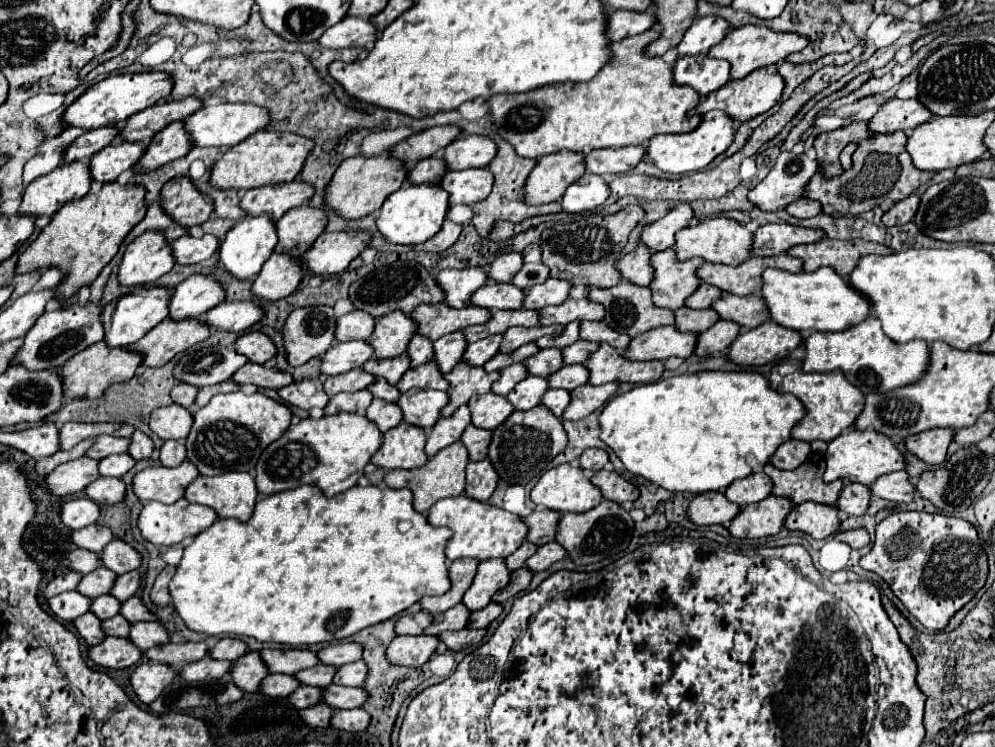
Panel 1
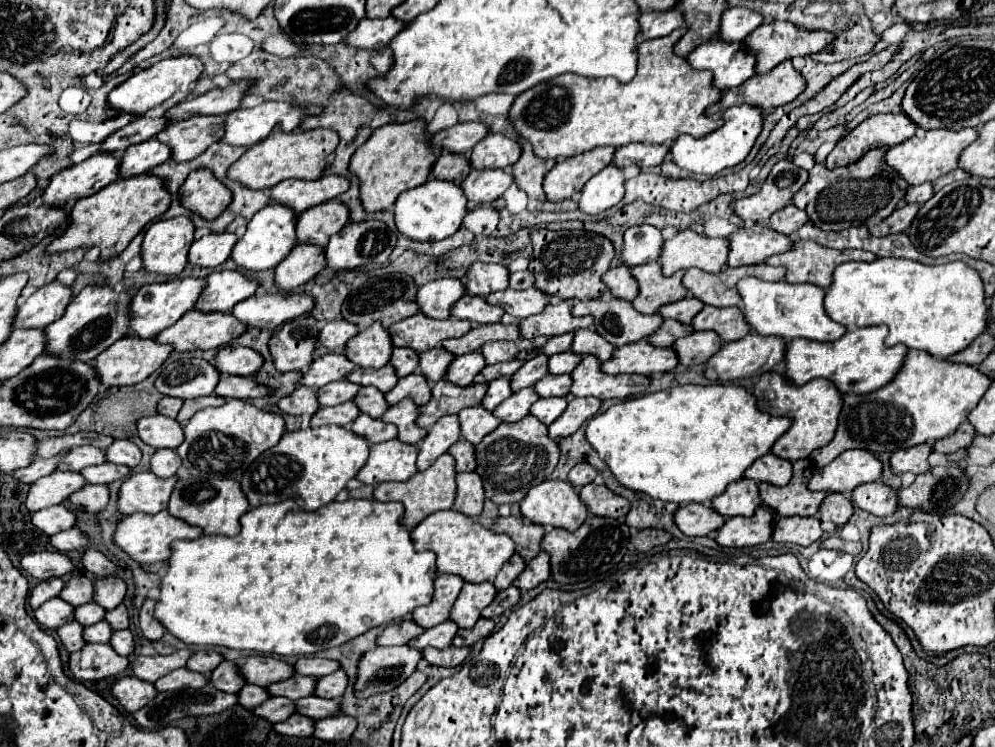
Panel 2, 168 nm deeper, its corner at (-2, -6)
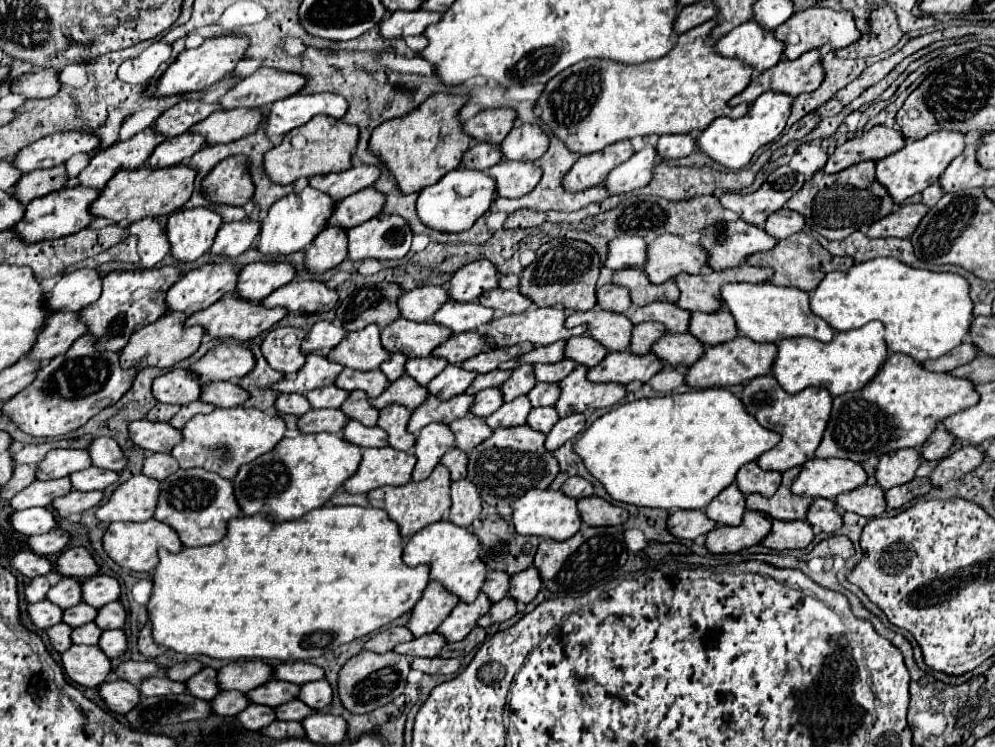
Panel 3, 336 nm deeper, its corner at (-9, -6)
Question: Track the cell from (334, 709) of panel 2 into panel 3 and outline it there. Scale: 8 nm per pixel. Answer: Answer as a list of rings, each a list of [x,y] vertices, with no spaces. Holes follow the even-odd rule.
[[[300,699],[282,703],[280,707],[276,707],[276,719],[280,719],[280,721],[300,721],[306,715],[312,715],[312,713],[316,713],[316,711],[306,707]]]

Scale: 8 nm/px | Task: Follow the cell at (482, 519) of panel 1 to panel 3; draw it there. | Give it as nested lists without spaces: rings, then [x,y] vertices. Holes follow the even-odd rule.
[[[450,521],[432,523],[418,531],[414,537],[410,537],[408,545],[404,547],[404,563],[408,567],[430,565],[430,579],[442,583],[446,591],[458,595],[458,599],[464,603],[472,603],[478,597],[488,573],[486,565],[480,561],[478,537],[464,527],[456,527]]]

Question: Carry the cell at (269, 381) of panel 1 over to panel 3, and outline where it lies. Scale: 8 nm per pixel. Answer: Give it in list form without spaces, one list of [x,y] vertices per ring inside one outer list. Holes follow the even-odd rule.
[[[230,381],[208,383],[200,395],[200,401],[210,403],[214,407],[236,407],[248,399],[248,393]]]

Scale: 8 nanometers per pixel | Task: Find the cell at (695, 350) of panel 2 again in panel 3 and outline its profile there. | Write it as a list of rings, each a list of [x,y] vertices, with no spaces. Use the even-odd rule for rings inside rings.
[[[666,333],[666,335],[662,335],[662,339],[658,339],[652,345],[650,353],[654,353],[666,365],[690,367],[692,363],[696,363],[702,357],[704,345],[690,333],[682,333],[682,335]]]

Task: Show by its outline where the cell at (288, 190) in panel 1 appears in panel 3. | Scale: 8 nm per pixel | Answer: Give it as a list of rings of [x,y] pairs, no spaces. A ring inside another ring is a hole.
[[[360,165],[352,167],[342,173],[328,173],[328,175],[316,175],[310,179],[310,185],[328,193],[334,201],[342,201],[344,197],[366,189],[376,183],[380,177],[380,169],[374,165]]]

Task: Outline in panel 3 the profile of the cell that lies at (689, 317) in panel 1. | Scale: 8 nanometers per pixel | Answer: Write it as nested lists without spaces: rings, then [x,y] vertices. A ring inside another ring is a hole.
[[[640,323],[632,327],[632,343],[630,353],[634,355],[646,355],[656,339],[660,339],[666,333],[666,327],[660,323]]]

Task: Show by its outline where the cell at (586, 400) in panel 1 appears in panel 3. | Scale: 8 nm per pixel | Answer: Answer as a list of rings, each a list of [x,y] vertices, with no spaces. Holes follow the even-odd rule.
[[[574,413],[574,415],[568,415],[568,417],[560,419],[560,421],[552,427],[552,431],[546,435],[546,445],[544,445],[544,447],[546,447],[548,451],[558,449],[558,447],[564,445],[568,439],[576,437],[576,435],[584,429],[584,425],[586,425],[586,417],[584,417],[582,413]]]

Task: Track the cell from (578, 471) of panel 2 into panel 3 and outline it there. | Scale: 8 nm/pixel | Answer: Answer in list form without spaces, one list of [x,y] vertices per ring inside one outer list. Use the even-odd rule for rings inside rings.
[[[570,477],[562,485],[562,493],[572,499],[584,499],[584,497],[590,497],[594,493],[594,489],[592,489],[590,481],[586,481],[582,477]]]

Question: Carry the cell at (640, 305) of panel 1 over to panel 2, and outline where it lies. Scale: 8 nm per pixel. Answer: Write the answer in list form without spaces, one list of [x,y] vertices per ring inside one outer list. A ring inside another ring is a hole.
[[[625,299],[577,301],[573,315],[587,313],[595,317],[595,331],[615,347],[647,339],[663,323],[661,315],[641,315],[639,311],[635,311],[633,303]]]

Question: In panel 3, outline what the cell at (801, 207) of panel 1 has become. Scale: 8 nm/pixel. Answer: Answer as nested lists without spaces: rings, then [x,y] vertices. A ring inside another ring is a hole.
[[[786,207],[768,215],[766,225],[764,225],[764,231],[778,241],[786,239],[786,237],[790,237],[802,229],[804,229],[804,217],[800,217],[796,211],[790,211]]]

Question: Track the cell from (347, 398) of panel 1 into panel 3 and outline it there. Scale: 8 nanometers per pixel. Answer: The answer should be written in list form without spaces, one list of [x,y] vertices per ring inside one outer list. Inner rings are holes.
[[[310,409],[298,419],[300,433],[340,433],[348,417],[340,409]]]

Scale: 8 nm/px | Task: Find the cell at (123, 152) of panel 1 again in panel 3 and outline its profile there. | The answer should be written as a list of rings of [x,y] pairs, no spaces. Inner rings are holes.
[[[184,133],[176,139],[166,139],[160,143],[154,153],[146,159],[148,167],[168,167],[178,165],[182,161],[188,161],[196,151],[200,151],[206,145],[206,139],[198,133]]]

